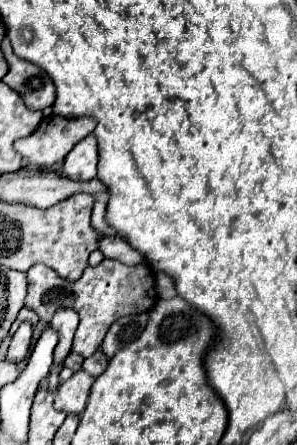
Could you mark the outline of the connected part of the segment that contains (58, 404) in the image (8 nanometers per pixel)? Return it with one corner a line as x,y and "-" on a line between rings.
79,370
69,380
65,380
55,392
55,408
67,414
81,414
87,406
93,378
87,372

